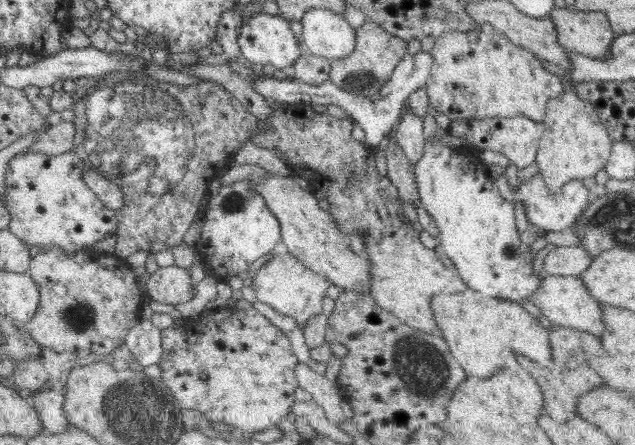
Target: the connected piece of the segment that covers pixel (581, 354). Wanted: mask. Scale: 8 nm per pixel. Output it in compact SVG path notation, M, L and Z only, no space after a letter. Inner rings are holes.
M556 324L546 330L548 330L548 338L550 338L554 366L548 368L548 366L536 364L526 356L518 356L518 362L540 384L542 392L544 392L546 416L549 414L553 420L564 423L574 418L578 397L594 387L600 388L603 379L589 364L588 332Z

